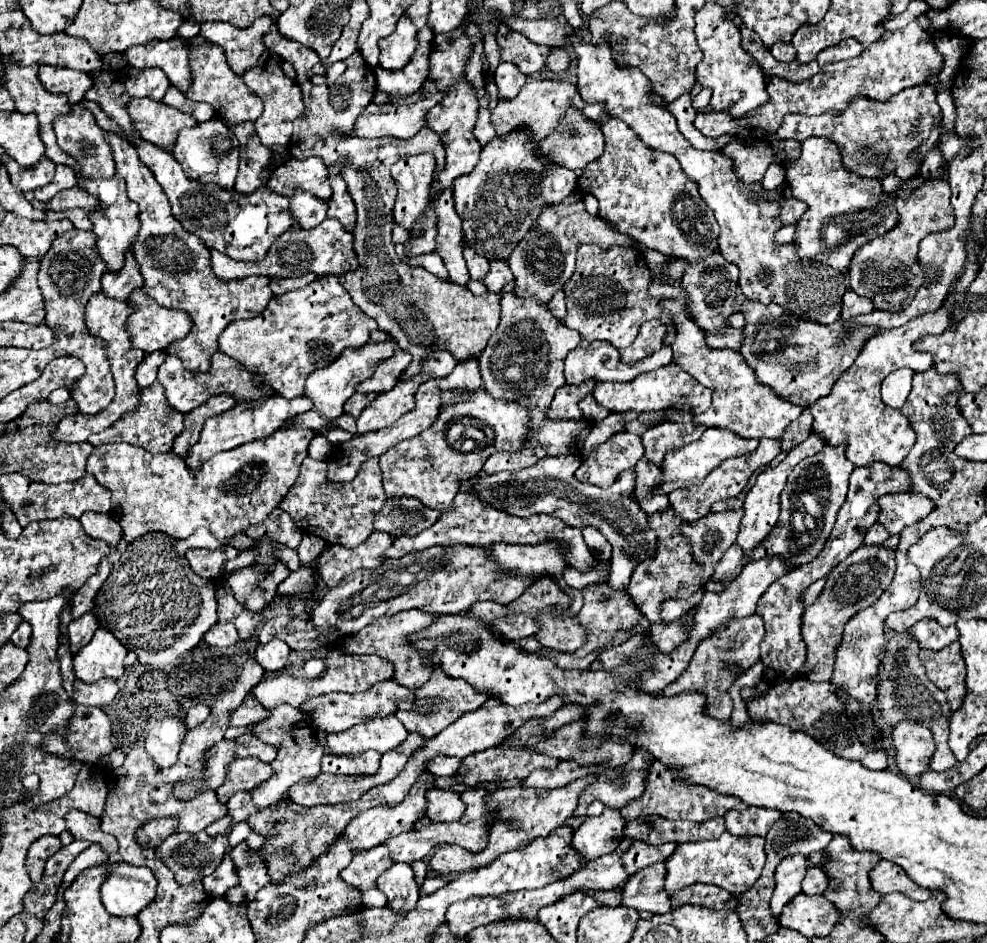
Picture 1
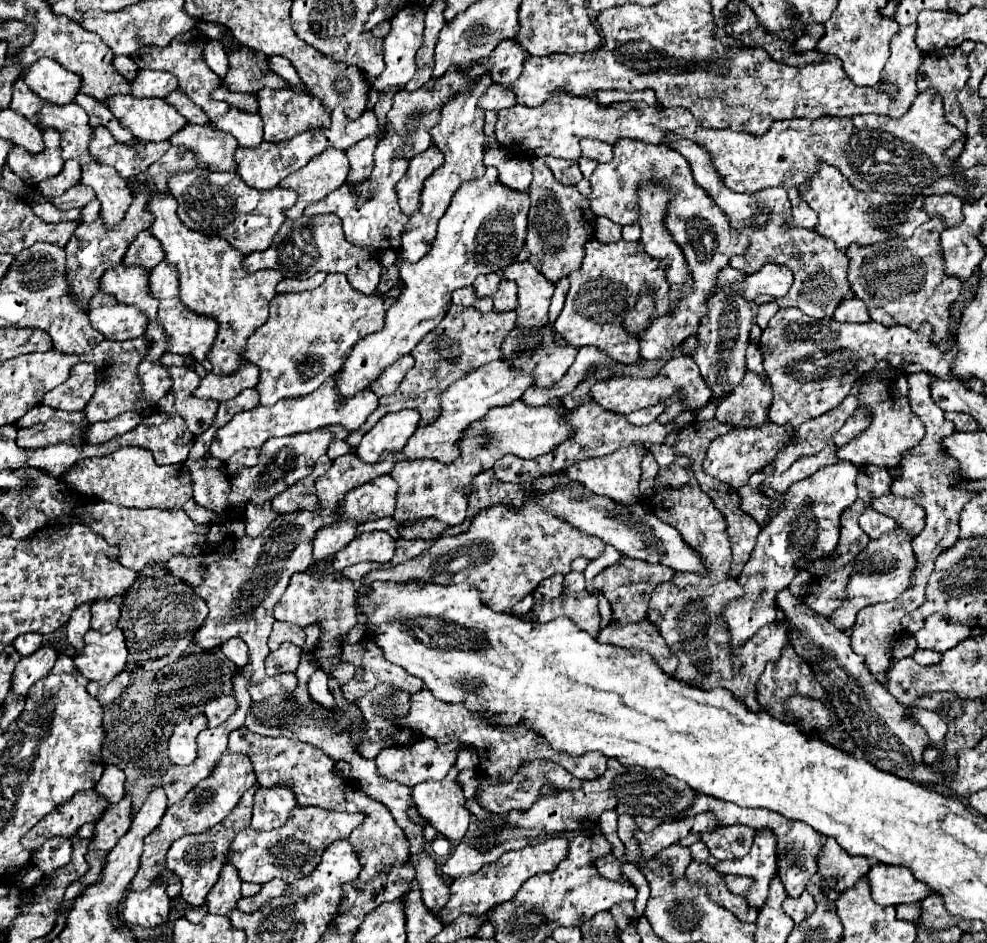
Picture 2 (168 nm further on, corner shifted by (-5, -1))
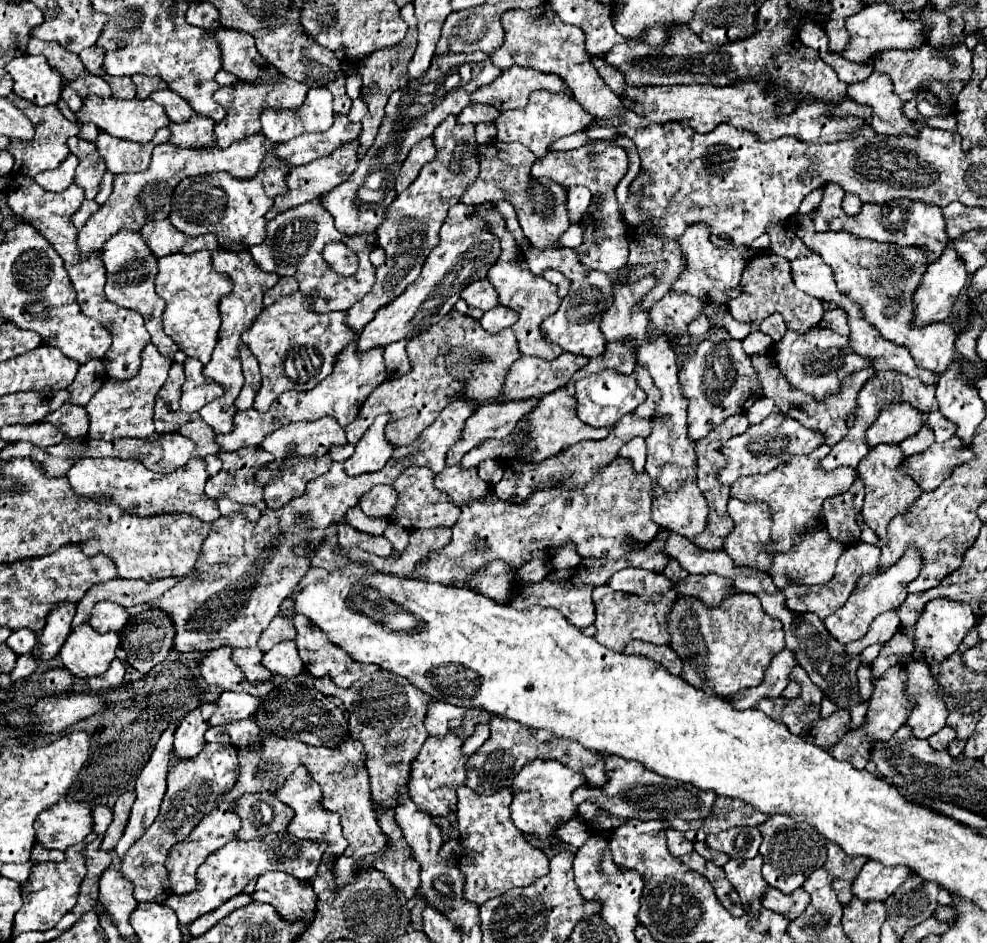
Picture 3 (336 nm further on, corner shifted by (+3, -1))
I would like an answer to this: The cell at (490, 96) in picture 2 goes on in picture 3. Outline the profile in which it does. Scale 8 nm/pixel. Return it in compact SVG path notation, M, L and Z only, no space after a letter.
M472 104L466 106L464 112L458 116L458 122L462 124L480 124L480 122L494 122L498 118L498 110L488 104Z

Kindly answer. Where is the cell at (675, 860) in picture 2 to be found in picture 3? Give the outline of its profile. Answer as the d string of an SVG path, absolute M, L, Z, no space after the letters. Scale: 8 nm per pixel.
M666 830L666 838L668 838L668 842L666 842L668 850L670 850L670 854L674 858L682 858L684 854L692 852L692 842L688 842L682 836L682 832L678 832L678 830Z

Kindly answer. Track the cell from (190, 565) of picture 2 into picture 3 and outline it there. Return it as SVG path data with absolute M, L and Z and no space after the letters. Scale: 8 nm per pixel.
M168 576L168 578L160 578L160 580L152 580L152 582L118 578L112 582L104 582L100 586L92 586L88 590L88 594L78 602L72 626L80 626L80 624L88 622L92 606L100 600L112 600L124 608L132 608L138 604L154 602L156 598L160 598L166 590L170 590L176 584L178 584L178 578Z

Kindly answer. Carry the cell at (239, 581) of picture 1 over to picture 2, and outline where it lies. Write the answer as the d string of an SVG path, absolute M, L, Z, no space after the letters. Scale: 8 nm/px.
M302 572L302 574L292 576L286 594L282 596L278 606L274 608L274 618L282 620L282 622L296 624L300 628L306 628L312 624L320 626L322 634L316 642L314 654L316 654L316 658L334 660L342 654L342 646L346 644L346 636L356 626L354 598L356 598L356 588L350 580L332 578L324 572L322 574L320 572Z

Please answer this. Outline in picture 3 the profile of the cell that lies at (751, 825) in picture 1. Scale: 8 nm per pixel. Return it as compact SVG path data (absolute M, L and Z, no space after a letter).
M760 854L752 860L728 860L724 866L726 878L732 882L732 886L736 888L742 906L746 910L750 910L750 904L760 898L766 892L766 882L762 878L762 858Z

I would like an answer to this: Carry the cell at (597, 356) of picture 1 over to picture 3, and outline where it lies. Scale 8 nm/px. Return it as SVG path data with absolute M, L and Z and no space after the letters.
M522 398L512 402L494 402L494 404L482 404L472 418L468 418L468 424L464 426L464 434L460 442L448 452L448 466L454 466L460 462L460 458L478 446L486 438L506 438L516 422L534 410L538 398Z

